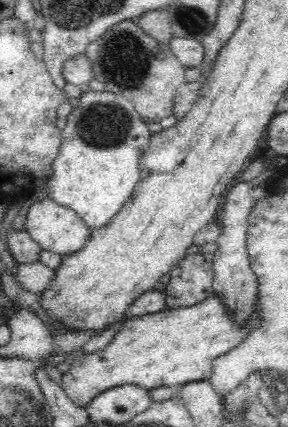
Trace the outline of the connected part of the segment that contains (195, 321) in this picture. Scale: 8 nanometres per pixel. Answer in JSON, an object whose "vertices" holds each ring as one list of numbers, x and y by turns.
{"vertices":[[217,293,209,295,197,304,182,307,168,307,161,312,144,314,131,320,125,320,121,330,115,334,115,338,97,352,85,354,71,366,69,372,62,374,61,385,65,393,73,400,73,403,85,408,99,394,107,389,129,383,152,389,159,386,177,386,186,382,207,379,213,372,213,363,218,356,237,348,239,344,261,324,261,311,259,302,250,312,250,315,242,322,235,321,235,313,229,311,225,305,225,299]]}

